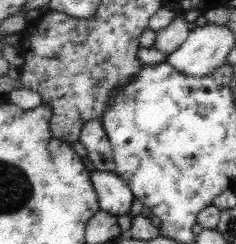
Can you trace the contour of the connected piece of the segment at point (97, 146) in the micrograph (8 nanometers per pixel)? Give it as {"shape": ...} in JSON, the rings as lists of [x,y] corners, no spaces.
{"shape":[[[94,117],[86,121],[78,133],[78,141],[86,148],[86,156],[98,171],[114,172],[115,161],[113,149],[105,134],[100,118]]]}

